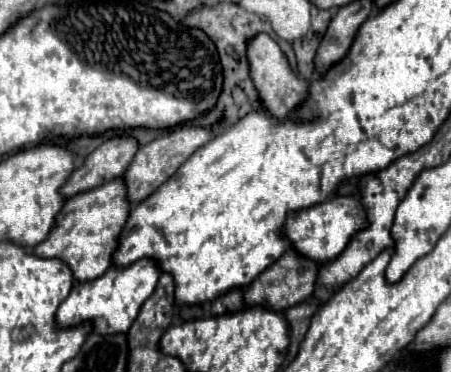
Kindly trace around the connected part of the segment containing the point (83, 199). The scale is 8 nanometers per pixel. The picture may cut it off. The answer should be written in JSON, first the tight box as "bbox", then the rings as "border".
{"bbox":[33,178,133,280],"border":[[[113,178],[97,188],[75,194],[67,200],[67,206],[63,206],[59,222],[47,236],[47,242],[41,242],[33,252],[41,258],[63,258],[71,266],[75,280],[97,278],[113,264],[111,260],[119,248],[119,238],[131,210],[133,204],[127,200],[125,178]]]}

